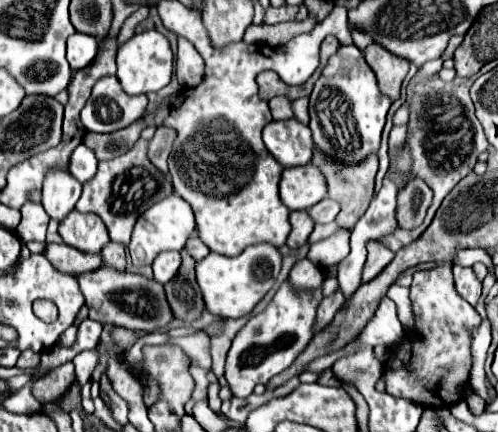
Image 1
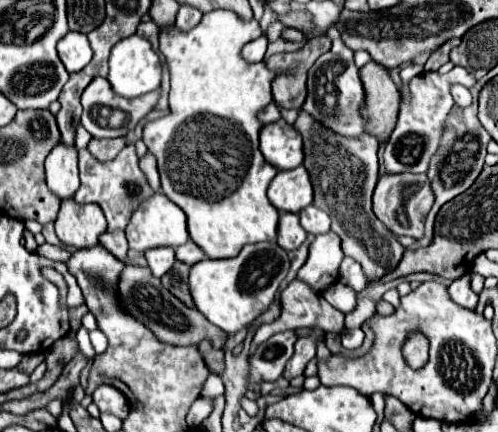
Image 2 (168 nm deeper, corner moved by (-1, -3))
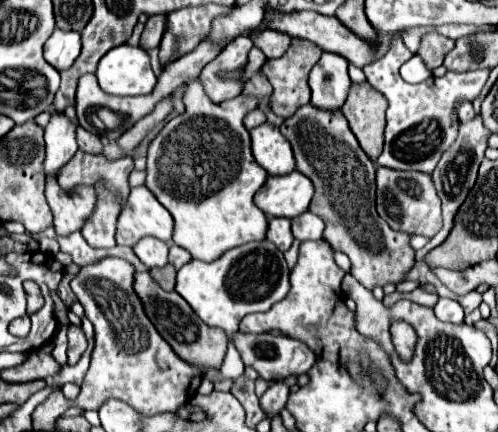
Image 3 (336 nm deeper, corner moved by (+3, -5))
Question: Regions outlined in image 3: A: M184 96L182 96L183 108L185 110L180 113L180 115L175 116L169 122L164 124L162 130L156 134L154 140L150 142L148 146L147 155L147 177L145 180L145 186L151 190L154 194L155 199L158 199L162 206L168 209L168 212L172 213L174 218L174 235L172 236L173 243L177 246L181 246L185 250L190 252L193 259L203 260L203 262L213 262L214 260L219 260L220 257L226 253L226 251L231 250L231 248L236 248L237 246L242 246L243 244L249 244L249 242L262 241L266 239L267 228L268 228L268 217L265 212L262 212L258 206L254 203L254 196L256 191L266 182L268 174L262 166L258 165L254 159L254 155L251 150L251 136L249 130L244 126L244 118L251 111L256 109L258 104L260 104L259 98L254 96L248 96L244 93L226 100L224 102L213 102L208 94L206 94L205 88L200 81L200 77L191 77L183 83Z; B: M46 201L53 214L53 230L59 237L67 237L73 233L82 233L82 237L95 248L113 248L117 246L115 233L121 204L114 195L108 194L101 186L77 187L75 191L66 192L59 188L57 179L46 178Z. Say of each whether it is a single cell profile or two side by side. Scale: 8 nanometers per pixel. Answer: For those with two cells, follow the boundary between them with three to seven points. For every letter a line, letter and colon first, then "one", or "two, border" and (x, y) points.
A: one
B: two, border (95, 187), (96, 206), (83, 224), (81, 231)

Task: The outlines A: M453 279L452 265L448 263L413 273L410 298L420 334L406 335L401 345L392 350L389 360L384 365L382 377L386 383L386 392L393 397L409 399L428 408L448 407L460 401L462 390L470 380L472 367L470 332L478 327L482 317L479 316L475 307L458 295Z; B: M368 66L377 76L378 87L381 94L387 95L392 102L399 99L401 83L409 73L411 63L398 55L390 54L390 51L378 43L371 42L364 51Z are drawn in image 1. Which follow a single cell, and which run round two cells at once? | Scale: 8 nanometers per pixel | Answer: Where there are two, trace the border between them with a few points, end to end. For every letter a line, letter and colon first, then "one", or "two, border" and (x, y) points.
A: one
B: one

